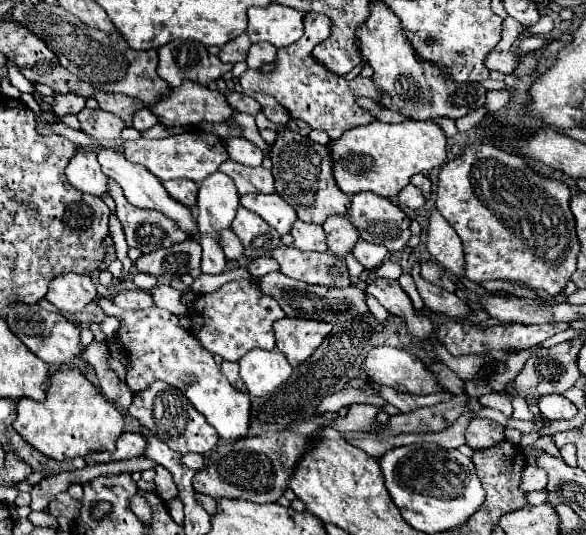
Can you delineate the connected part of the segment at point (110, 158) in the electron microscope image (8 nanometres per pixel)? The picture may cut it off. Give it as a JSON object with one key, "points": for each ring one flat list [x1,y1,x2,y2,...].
{"points":[[97,150,97,158,99,158,99,164,103,168,103,172,107,176,111,176,113,180,119,182,119,186,123,188,125,192,125,198,129,204,137,206,137,208,149,208,149,210,157,210,157,212,163,212,167,218,171,218,185,234,193,236,197,234,197,222,191,214,191,210,185,206,185,204,179,204,175,202,171,196,167,196,167,190,163,188,161,180,157,176,151,176,151,172,147,172,147,168,139,166,139,164,131,164,127,162,121,154,117,154,115,150]]}

